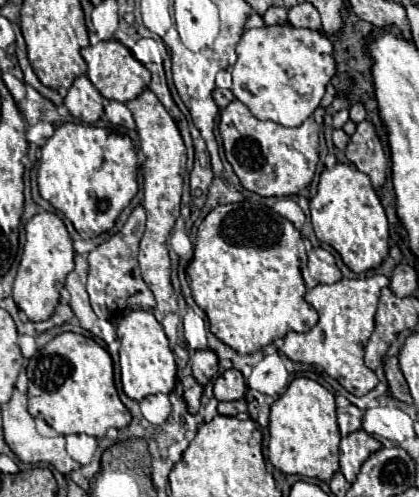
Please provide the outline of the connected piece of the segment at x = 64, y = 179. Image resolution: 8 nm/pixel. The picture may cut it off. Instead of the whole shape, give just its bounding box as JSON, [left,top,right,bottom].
[37,123,137,239]

